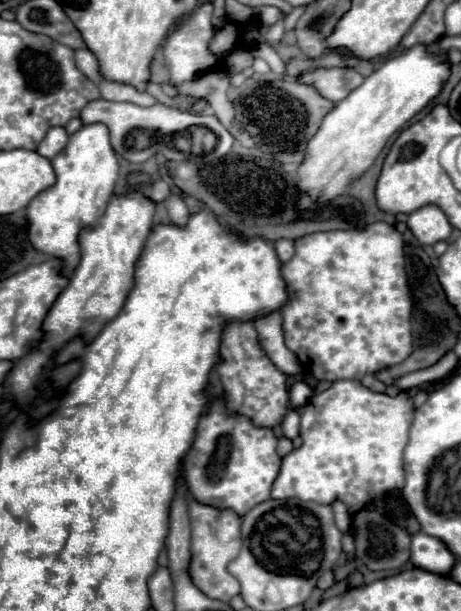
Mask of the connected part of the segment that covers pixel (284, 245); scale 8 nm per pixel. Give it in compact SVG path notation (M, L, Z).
M278 240L278 242L274 244L274 248L276 248L276 254L278 254L280 262L284 264L284 262L288 262L288 260L292 258L292 254L294 254L294 240Z

